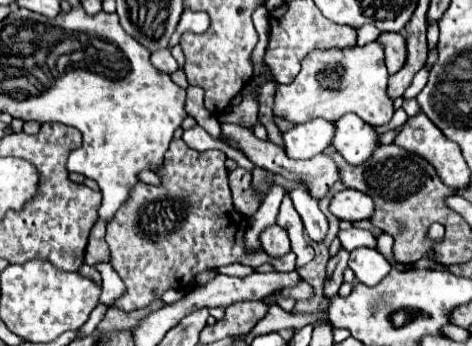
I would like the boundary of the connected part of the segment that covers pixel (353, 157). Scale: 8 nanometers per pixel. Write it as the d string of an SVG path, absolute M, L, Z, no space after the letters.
M346 114L342 120L334 122L334 126L336 132L332 146L340 156L346 158L346 162L362 164L374 152L374 148L378 148L378 134L358 116Z

